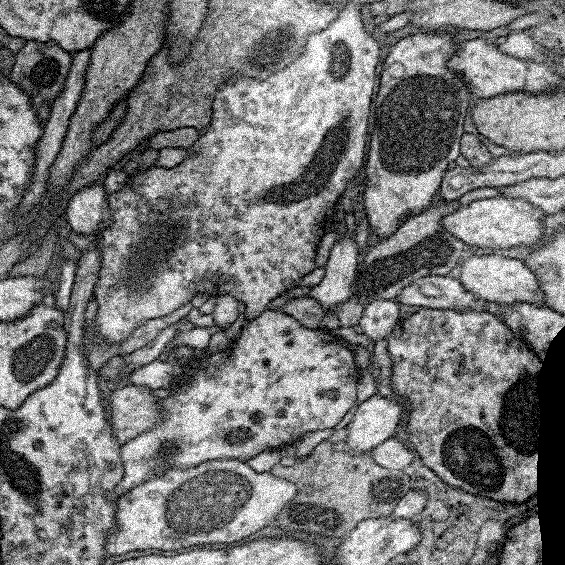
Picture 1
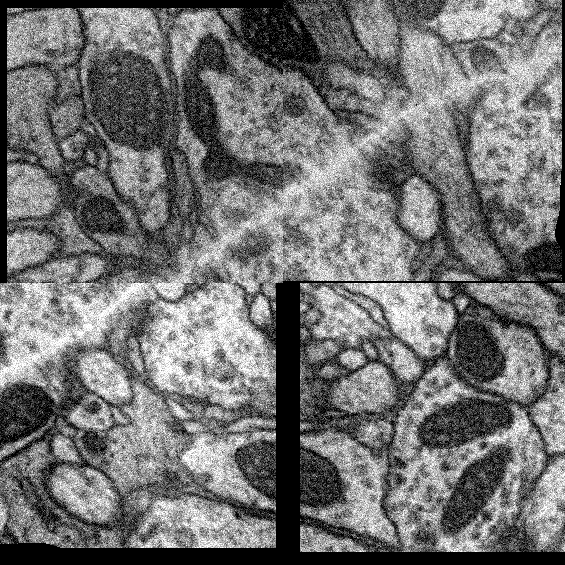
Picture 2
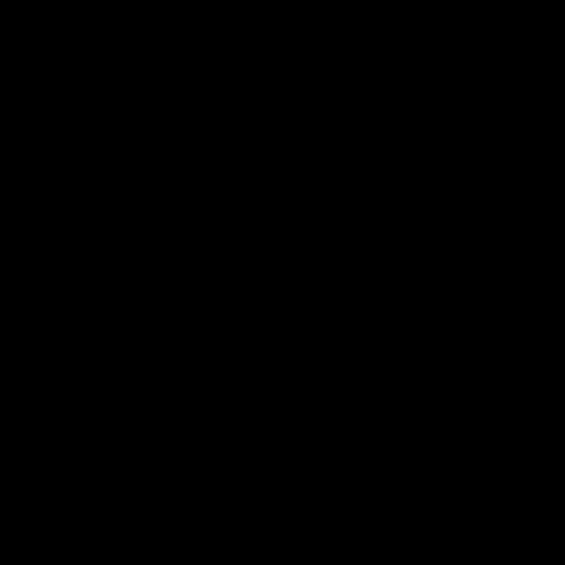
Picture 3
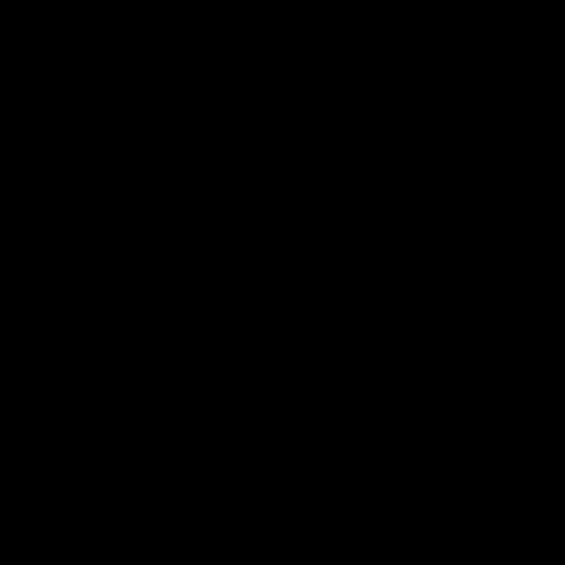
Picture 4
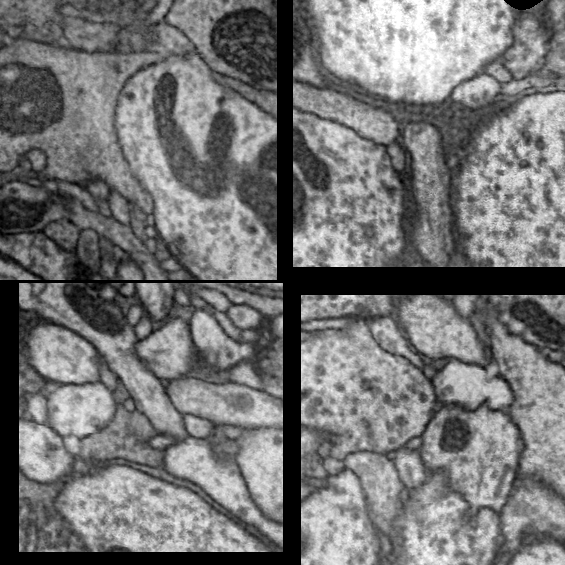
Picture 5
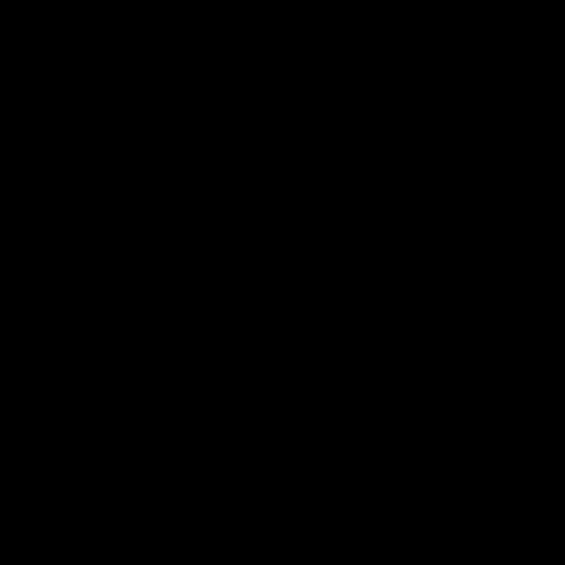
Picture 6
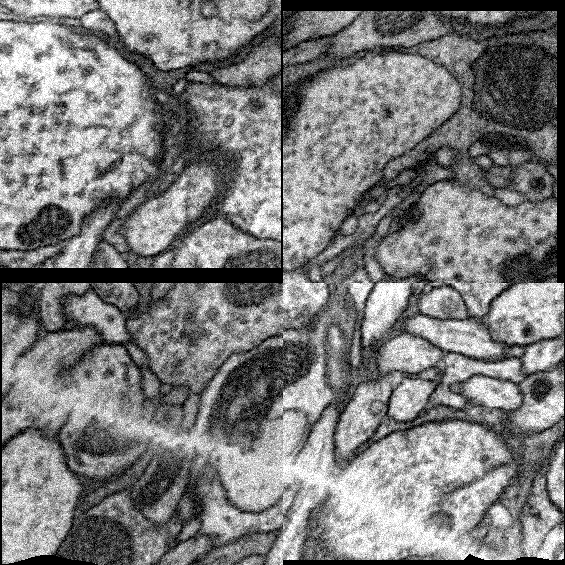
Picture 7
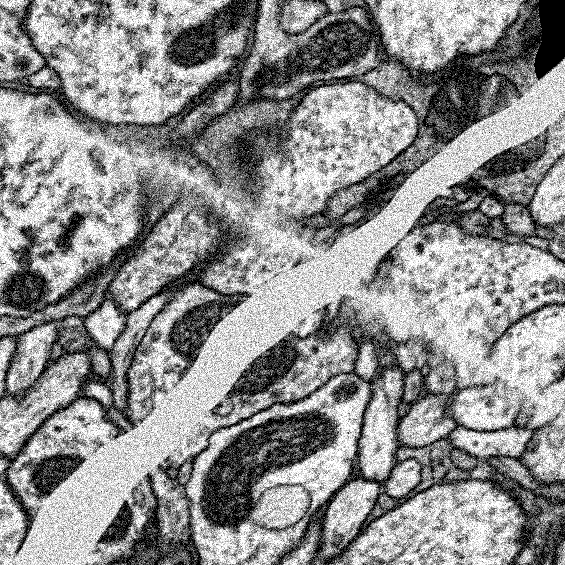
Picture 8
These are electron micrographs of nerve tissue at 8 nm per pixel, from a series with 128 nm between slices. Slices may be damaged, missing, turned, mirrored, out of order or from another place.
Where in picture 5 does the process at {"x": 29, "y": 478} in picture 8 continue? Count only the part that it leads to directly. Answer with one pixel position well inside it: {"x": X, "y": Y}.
{"x": 477, "y": 450}

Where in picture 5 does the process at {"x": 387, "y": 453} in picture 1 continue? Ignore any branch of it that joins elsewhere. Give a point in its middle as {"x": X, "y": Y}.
{"x": 76, "y": 410}

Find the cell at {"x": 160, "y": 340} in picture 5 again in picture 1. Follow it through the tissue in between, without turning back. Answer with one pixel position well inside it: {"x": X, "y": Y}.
{"x": 281, "y": 380}

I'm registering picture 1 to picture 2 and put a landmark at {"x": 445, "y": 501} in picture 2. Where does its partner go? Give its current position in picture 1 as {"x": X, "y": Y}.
{"x": 66, "y": 514}

